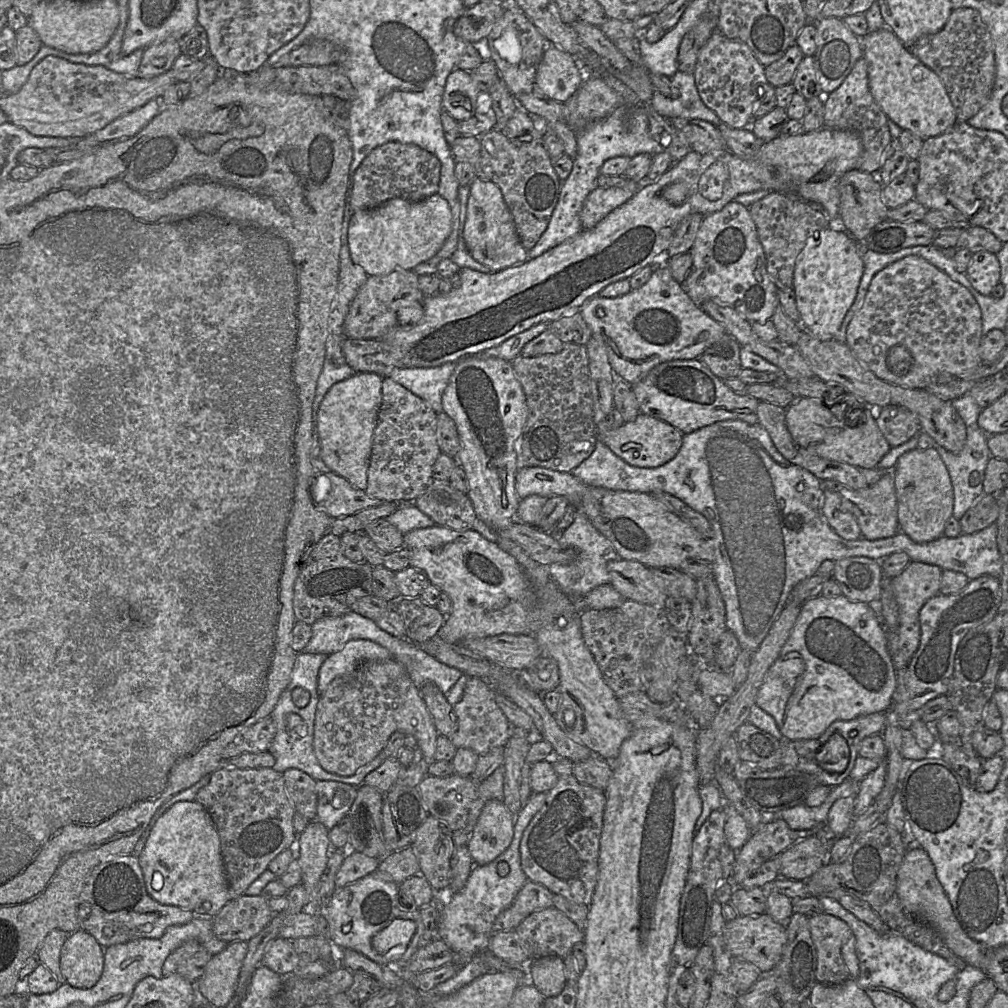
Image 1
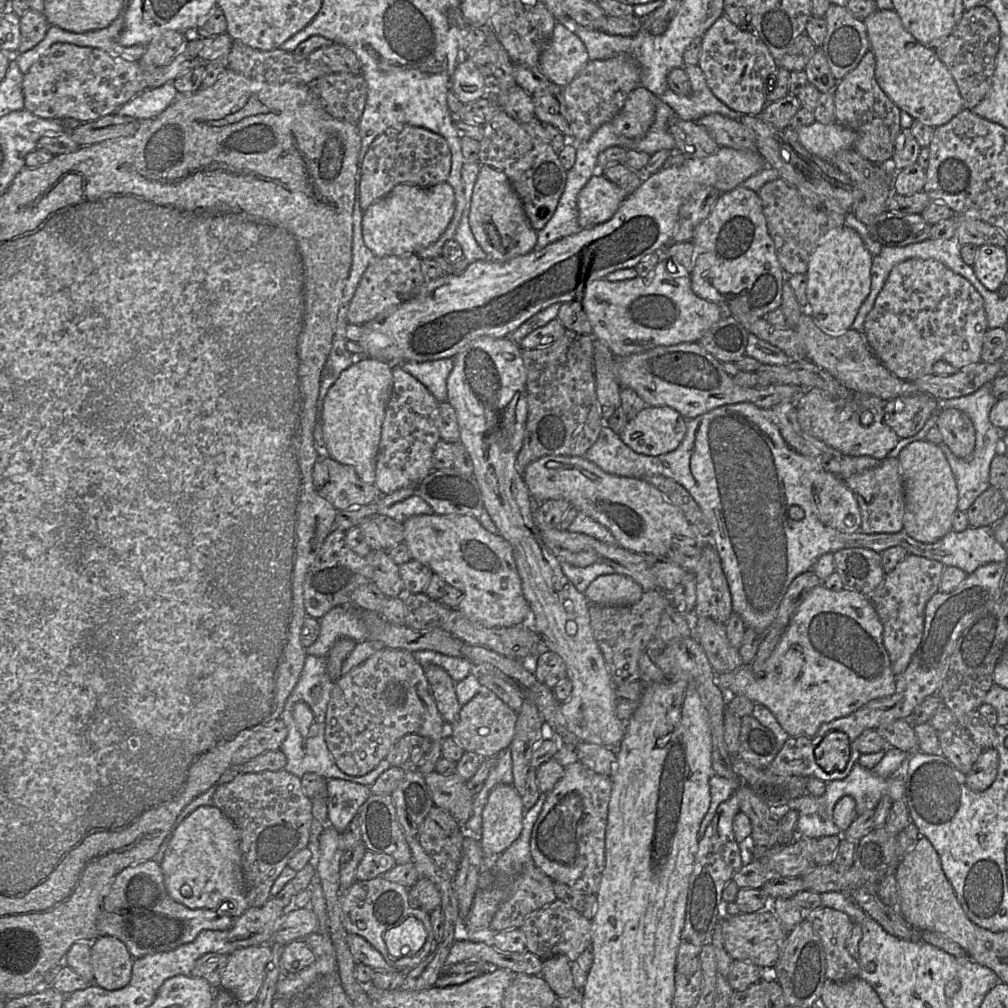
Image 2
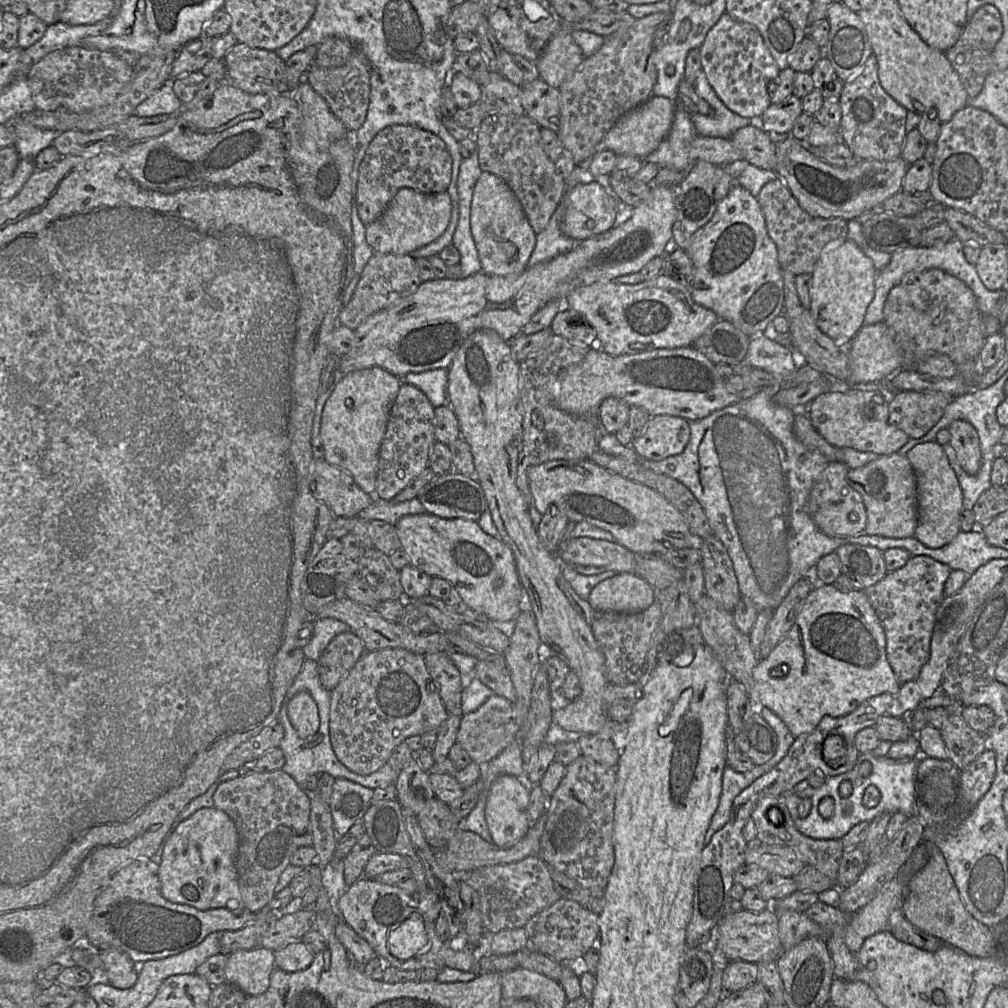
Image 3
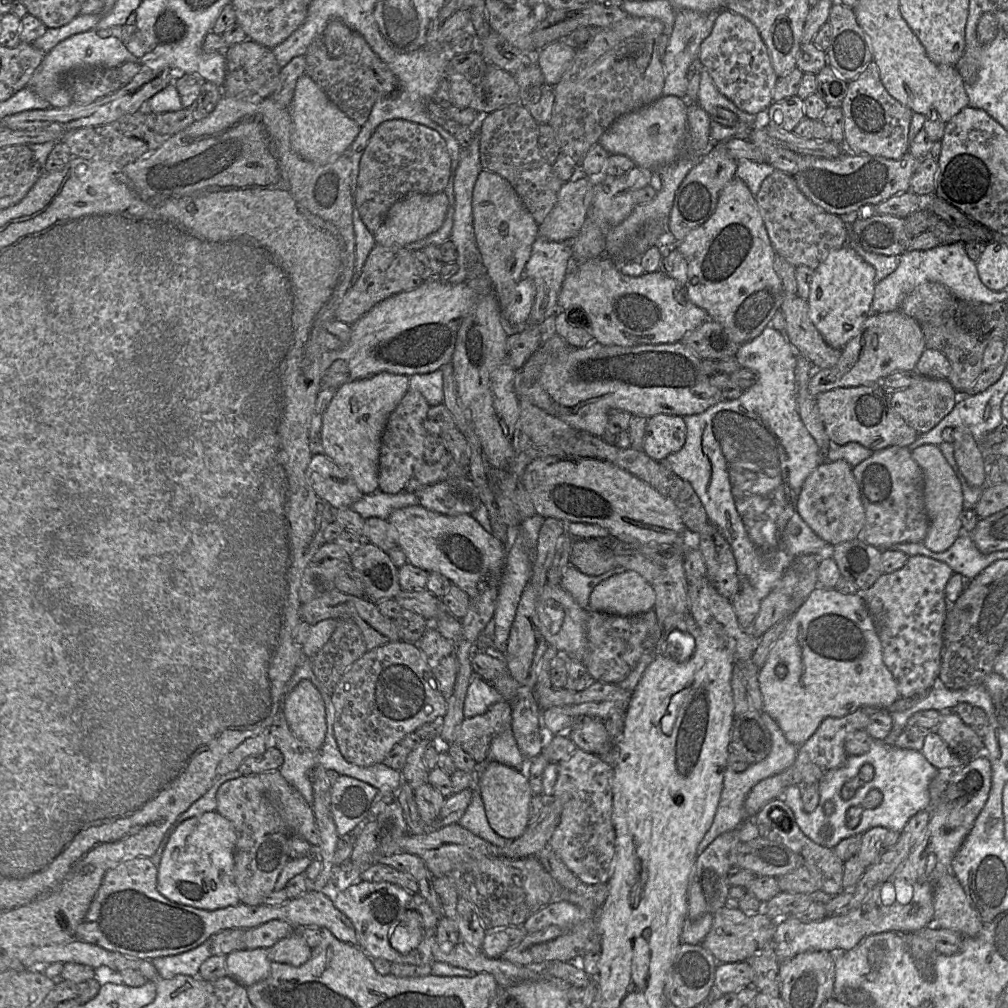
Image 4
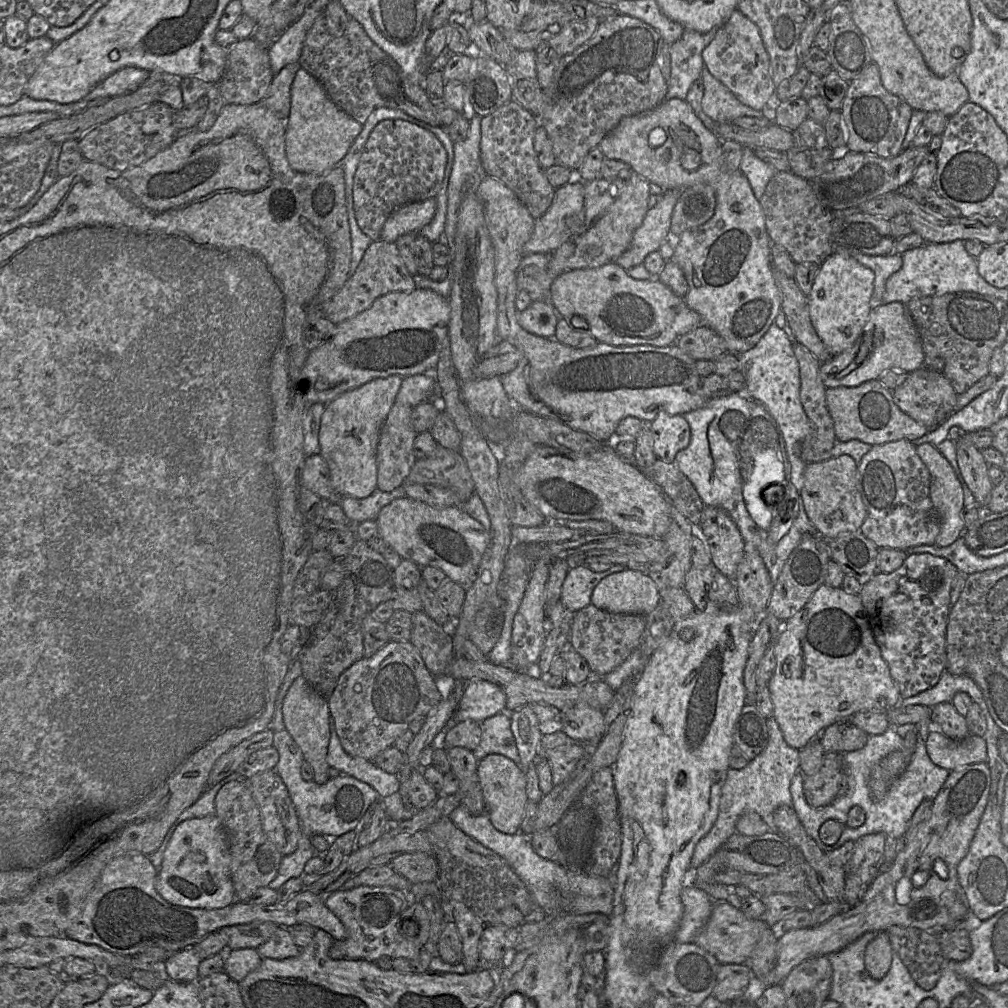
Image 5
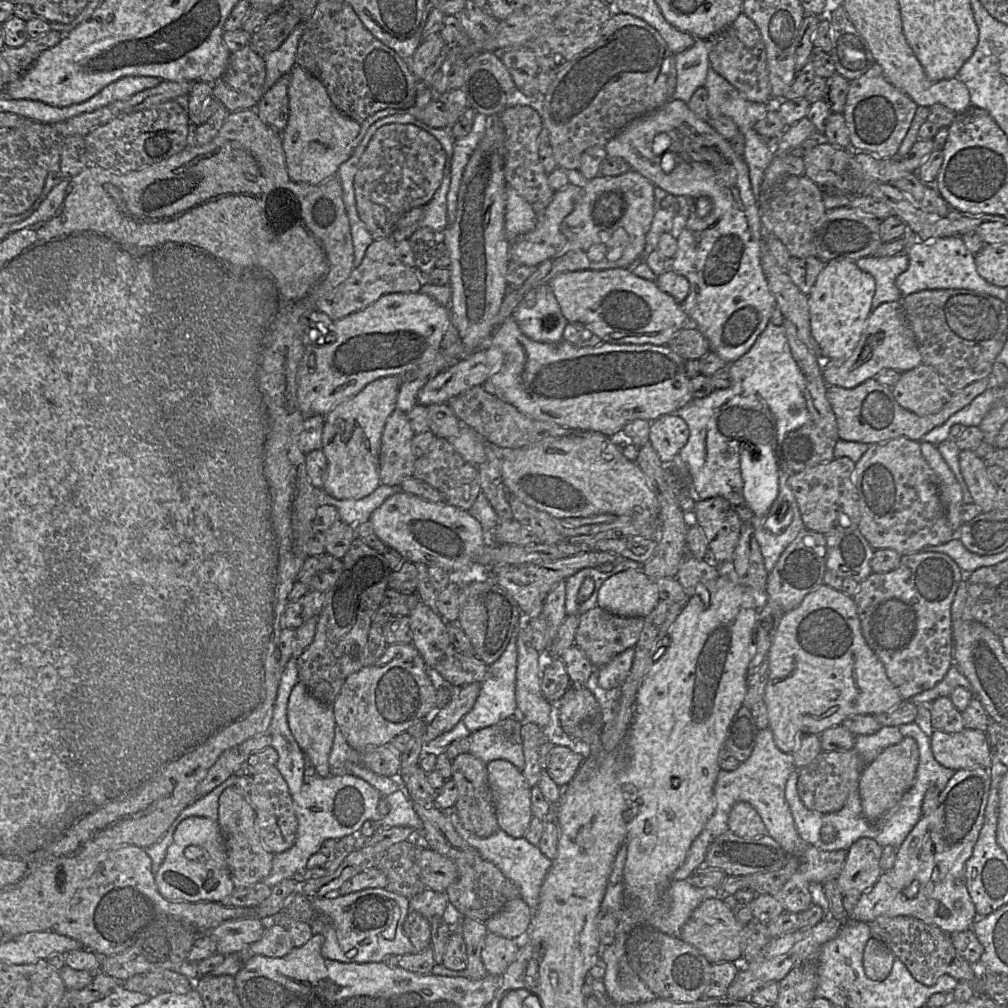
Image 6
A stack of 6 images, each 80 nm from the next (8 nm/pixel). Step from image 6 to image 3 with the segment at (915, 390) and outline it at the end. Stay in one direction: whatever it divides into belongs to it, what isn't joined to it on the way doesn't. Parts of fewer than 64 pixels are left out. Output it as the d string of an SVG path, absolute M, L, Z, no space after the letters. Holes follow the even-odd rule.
M933 390L895 391L888 397L889 423L905 432L909 438L920 438L940 420L953 399L950 394Z

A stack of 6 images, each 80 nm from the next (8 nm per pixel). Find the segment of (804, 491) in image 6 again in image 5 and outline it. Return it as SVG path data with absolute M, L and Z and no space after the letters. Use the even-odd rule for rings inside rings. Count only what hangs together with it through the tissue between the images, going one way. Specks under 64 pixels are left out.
M848 455L808 463L799 492L803 511L816 533L826 540L859 531L865 509L857 489L857 463Z

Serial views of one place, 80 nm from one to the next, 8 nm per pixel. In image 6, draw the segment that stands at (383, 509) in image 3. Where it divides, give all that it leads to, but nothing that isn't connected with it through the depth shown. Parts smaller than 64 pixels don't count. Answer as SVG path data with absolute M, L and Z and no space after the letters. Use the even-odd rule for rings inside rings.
M381 484L371 494L361 499L338 499L318 488L315 491L315 501L318 506L324 504L335 506L341 521L357 526L368 521L373 511L380 507L387 498L403 490L401 485Z

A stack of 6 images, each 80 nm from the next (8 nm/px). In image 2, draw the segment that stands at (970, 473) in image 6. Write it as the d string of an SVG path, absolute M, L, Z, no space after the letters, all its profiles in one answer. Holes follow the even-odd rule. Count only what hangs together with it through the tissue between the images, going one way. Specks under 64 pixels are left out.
M956 408L943 409L937 420L944 443L959 458L972 455L976 445L976 431L970 417Z

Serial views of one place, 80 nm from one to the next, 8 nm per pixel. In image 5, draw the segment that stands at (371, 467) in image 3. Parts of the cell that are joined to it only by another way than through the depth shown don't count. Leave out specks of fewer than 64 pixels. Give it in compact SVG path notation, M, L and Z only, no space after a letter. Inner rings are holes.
M397 375L375 378L340 394L326 405L319 432L320 454L328 464L332 487L341 495L365 498L377 489L380 431L403 379Z

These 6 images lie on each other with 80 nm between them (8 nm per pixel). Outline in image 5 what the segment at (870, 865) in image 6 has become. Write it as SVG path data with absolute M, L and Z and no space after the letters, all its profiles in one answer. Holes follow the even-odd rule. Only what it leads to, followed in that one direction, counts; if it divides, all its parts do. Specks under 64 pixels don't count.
M876 833L856 840L852 858L845 866L846 874L859 877L865 887L869 886L881 872L885 839L883 833Z

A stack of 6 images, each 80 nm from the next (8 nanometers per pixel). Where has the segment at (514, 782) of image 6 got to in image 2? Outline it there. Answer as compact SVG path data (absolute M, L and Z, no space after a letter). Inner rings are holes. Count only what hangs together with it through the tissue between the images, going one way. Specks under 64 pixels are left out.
M496 785L482 812L480 844L486 855L498 855L520 836L523 817L522 797L515 786Z

